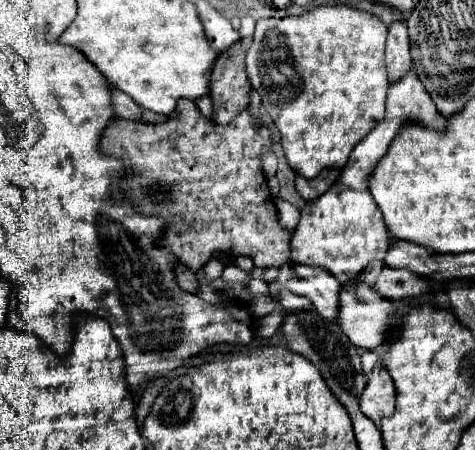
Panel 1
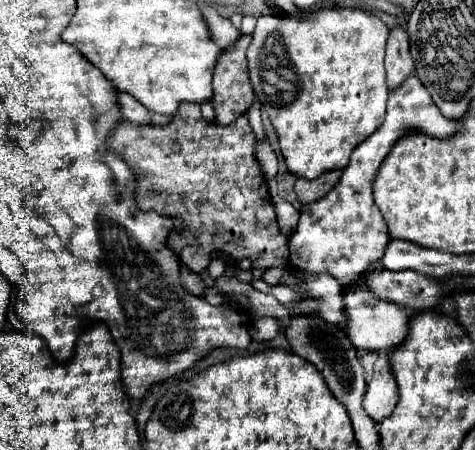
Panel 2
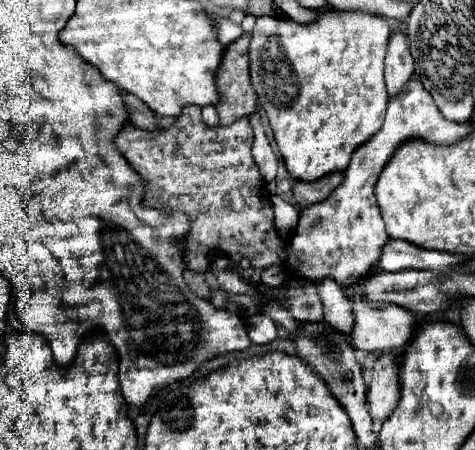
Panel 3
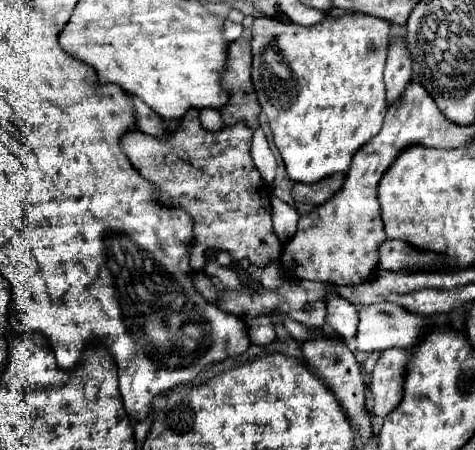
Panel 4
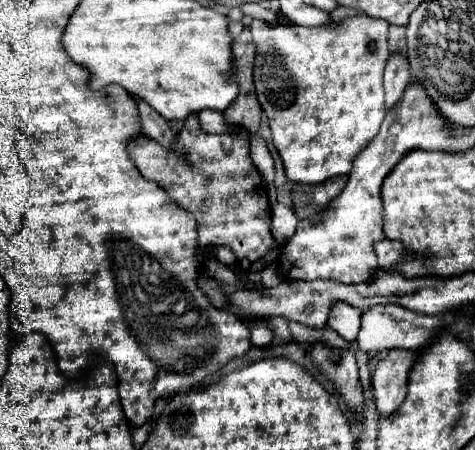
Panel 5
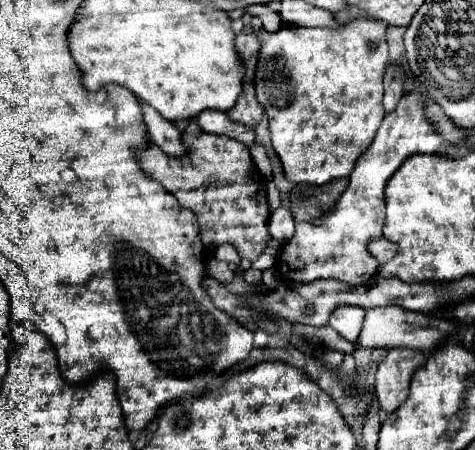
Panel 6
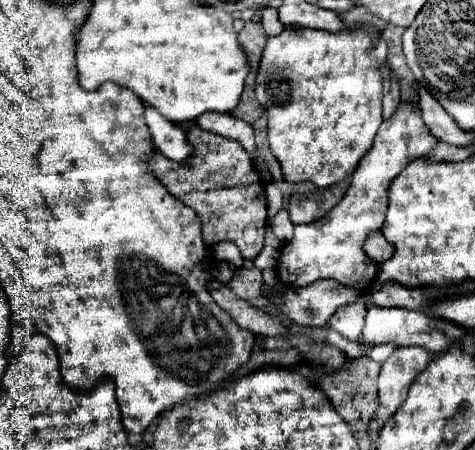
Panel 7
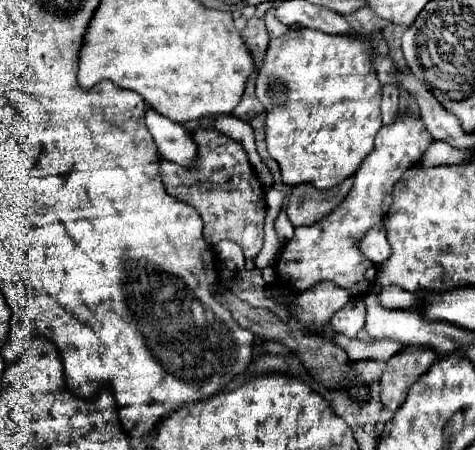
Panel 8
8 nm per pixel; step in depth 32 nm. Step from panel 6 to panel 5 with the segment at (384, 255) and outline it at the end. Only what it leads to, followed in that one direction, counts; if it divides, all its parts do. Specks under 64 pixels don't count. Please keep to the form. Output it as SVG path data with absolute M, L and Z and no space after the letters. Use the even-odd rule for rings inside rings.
M382 240L380 244L376 244L376 254L380 268L392 268L396 262L400 262L406 256L406 250L402 242Z

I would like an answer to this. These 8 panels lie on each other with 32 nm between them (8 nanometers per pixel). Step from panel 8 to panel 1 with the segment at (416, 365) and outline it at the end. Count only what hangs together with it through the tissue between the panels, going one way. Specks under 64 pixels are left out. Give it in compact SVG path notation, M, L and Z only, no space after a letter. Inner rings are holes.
M378 362L360 396L360 410L374 424L380 424L382 418L392 414L394 400L396 400L396 390L392 388L392 378L388 376L388 372L384 372L384 368L380 368Z

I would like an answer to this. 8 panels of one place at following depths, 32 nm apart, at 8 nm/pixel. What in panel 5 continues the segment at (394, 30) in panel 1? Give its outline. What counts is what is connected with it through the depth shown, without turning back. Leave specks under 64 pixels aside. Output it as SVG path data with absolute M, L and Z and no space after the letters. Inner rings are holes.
M392 52L384 70L384 88L386 88L386 108L392 108L406 86L410 84L410 62L402 52Z

